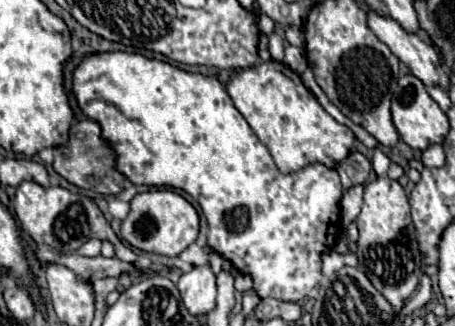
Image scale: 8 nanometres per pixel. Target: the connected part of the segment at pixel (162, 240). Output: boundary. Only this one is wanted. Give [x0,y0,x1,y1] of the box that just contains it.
[120,191,200,257]

